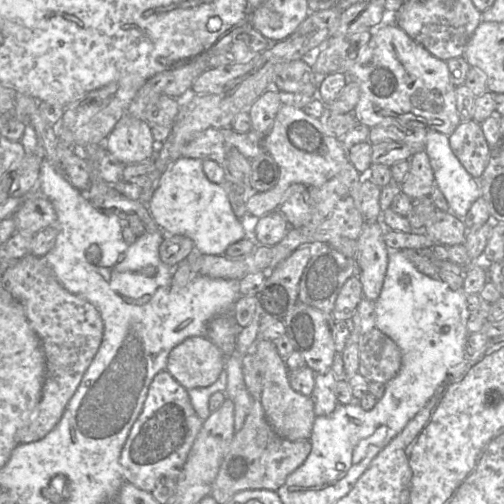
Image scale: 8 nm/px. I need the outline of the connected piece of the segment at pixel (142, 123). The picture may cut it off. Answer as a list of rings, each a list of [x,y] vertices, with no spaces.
[[[127,114],[104,142],[105,150],[126,165],[153,160],[157,147],[151,125],[146,120]]]

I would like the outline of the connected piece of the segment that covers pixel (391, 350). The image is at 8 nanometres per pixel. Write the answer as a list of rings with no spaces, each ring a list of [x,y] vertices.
[[[376,327],[361,338],[358,372],[369,382],[388,383],[402,365],[398,345]]]

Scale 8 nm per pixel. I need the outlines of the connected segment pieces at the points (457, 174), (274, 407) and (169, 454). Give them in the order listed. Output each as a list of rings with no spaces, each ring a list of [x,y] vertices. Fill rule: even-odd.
[[[428,129],[425,151],[429,156],[435,184],[447,200],[450,212],[464,220],[471,205],[481,196],[479,181],[466,171],[454,155],[449,136]]]
[[[260,339],[251,351],[254,351],[263,363],[263,385],[259,399],[274,432],[290,441],[310,439],[316,418],[311,396],[302,395],[291,387],[289,369],[273,341]]]
[[[168,371],[159,372],[149,385],[142,411],[120,455],[125,482],[152,492],[160,477],[177,479],[202,423],[191,405],[187,390]]]

